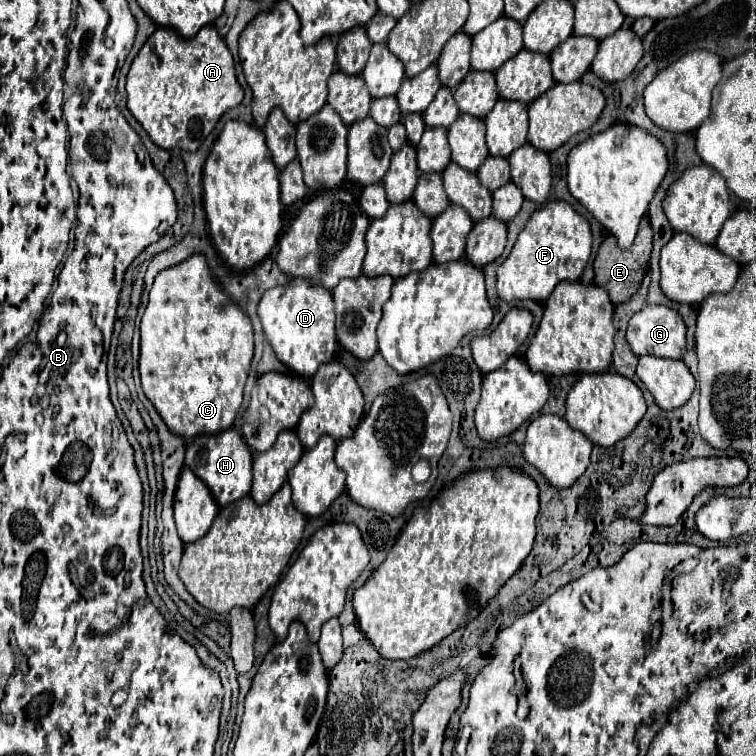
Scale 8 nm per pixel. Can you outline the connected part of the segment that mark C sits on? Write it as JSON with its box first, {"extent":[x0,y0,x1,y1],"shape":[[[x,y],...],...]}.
{"extent":[140,255,252,437],"shape":[[[192,255],[156,275],[140,331],[142,389],[170,433],[196,437],[230,429],[250,371],[252,325],[216,285],[204,255]]]}

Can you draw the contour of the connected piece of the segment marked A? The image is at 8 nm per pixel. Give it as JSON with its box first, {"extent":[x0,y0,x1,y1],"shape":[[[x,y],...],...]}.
{"extent":[128,25,244,151],"shape":[[[214,25],[202,27],[192,39],[182,39],[158,27],[136,55],[128,77],[128,109],[150,139],[162,149],[196,151],[210,135],[220,115],[242,103],[244,91],[234,75],[234,59]]]}

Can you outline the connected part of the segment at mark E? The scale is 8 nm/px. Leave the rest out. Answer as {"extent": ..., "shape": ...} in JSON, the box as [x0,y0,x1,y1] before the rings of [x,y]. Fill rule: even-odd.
{"extent":[594,217,652,305],"shape":[[[646,217],[640,221],[638,235],[636,235],[636,239],[634,239],[630,249],[620,249],[616,245],[616,237],[608,235],[602,241],[602,245],[598,249],[598,255],[594,259],[594,285],[604,287],[614,305],[628,301],[638,291],[638,287],[640,287],[640,283],[642,283],[642,279],[644,279],[646,271],[648,271],[650,251],[652,251],[652,227],[650,227]]]}

